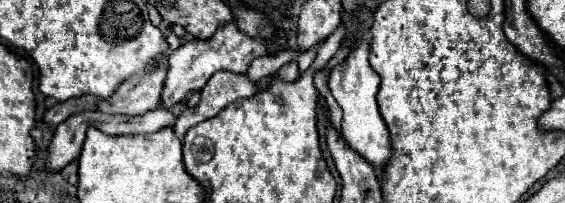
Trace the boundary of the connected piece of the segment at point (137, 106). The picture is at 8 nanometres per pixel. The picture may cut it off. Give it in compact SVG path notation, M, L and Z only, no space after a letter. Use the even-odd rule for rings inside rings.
M166 62L150 74L136 74L128 78L108 100L100 100L98 110L106 114L138 116L160 106L160 92L166 80Z

